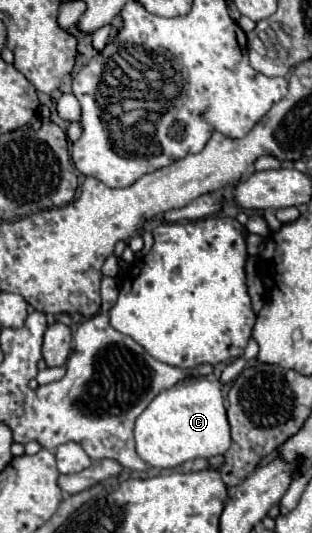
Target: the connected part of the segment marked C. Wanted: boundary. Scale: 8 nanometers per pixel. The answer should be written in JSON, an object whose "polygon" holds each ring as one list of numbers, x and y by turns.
{"polygon":[[201,377,161,391,135,423,135,443,139,457,151,467,171,469,197,457,223,455,229,445,229,423,221,395,221,383]]}

